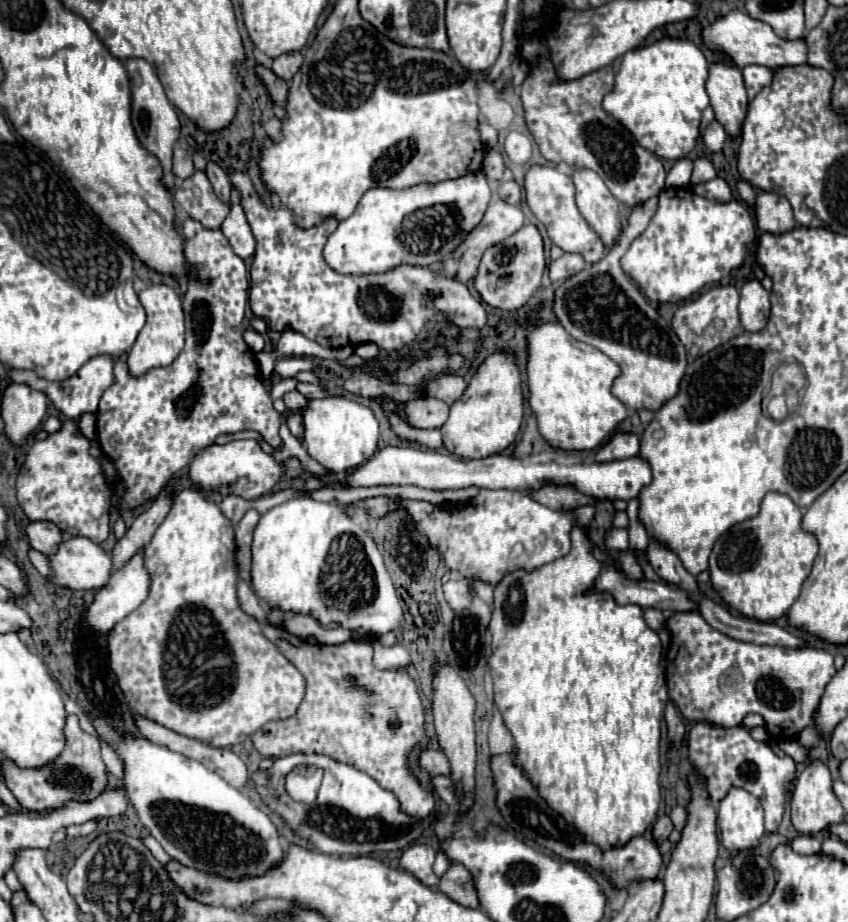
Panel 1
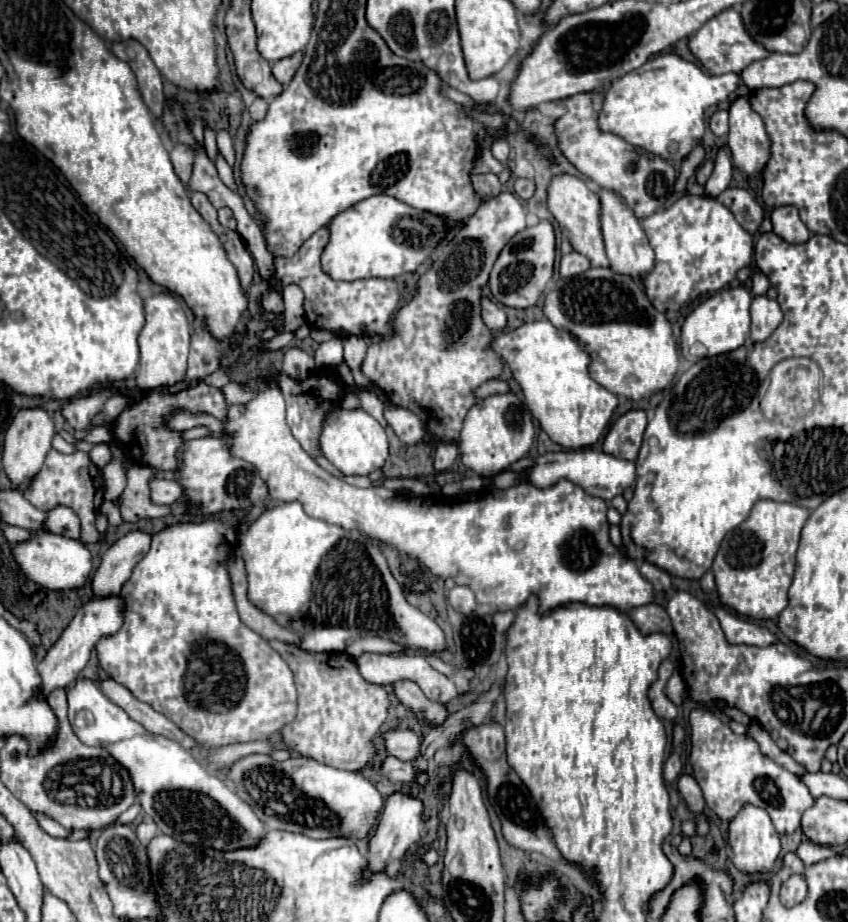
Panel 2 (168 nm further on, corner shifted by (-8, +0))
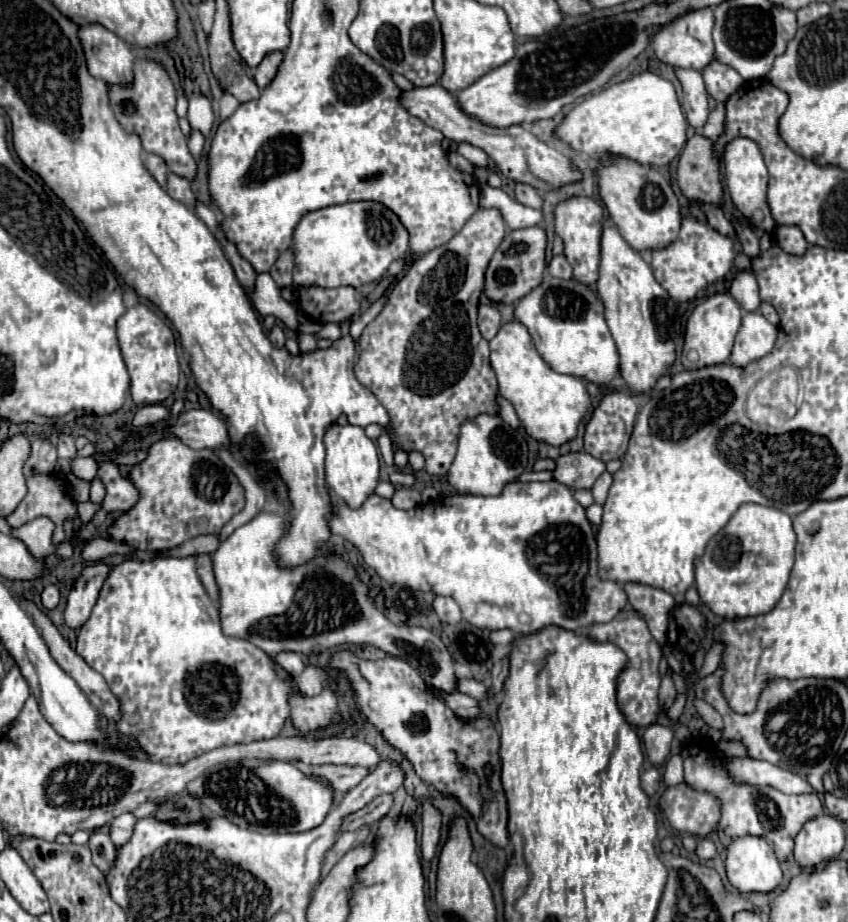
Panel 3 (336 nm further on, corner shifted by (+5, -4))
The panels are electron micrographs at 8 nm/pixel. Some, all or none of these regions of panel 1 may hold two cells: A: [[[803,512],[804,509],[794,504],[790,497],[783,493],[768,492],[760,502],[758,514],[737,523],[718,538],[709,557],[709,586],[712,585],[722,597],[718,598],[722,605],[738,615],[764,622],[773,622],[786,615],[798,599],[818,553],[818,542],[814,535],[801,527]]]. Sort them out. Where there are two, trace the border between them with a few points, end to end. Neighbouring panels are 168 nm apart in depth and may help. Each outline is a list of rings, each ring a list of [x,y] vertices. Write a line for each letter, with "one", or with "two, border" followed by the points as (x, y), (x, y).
A: one

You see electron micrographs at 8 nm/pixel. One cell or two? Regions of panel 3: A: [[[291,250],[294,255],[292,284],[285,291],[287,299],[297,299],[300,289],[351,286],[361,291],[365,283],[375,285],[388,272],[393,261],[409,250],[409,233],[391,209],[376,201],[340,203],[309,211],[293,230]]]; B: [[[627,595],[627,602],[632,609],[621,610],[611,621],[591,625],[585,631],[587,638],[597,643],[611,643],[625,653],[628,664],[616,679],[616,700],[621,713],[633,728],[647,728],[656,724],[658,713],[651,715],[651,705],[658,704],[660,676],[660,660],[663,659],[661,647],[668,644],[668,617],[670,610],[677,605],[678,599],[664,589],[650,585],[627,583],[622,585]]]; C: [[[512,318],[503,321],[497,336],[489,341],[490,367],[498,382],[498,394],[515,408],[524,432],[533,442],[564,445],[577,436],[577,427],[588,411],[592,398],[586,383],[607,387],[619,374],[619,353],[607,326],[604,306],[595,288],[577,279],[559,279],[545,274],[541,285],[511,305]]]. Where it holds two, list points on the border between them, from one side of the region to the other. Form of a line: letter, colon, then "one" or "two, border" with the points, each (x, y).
A: one
B: two, border (632, 609), (644, 620), (650, 634), (661, 646)
C: two, border (512, 318), (526, 328), (535, 349), (553, 369), (579, 376), (586, 382)

